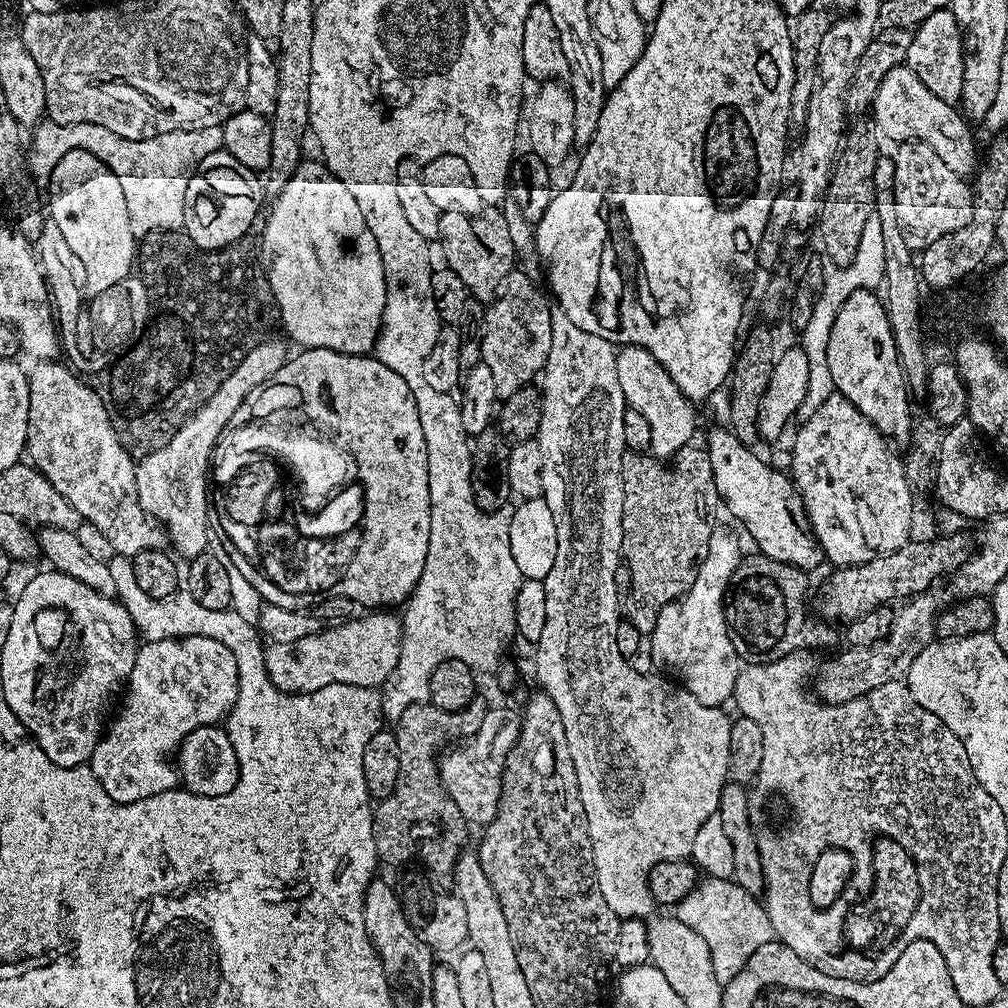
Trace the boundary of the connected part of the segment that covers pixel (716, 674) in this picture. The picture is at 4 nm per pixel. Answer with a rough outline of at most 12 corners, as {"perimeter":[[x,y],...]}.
{"perimeter":[[713,531],[679,602],[650,636],[655,667],[715,708],[742,667],[724,620],[741,559]]}

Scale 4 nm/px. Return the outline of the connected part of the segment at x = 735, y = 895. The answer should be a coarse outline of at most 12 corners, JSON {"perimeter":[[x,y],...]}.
{"perimeter":[[701,879],[674,916],[721,985],[774,939],[768,909],[733,879]]}

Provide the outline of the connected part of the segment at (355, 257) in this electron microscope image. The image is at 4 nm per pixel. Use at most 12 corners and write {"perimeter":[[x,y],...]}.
{"perimeter":[[305,159],[260,248],[293,345],[371,353],[382,254]]}

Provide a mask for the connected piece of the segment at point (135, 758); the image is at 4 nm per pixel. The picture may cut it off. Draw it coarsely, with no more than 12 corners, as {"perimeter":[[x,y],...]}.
{"perimeter":[[222,642],[141,643],[90,767],[119,804],[173,791],[168,751],[236,705]]}

